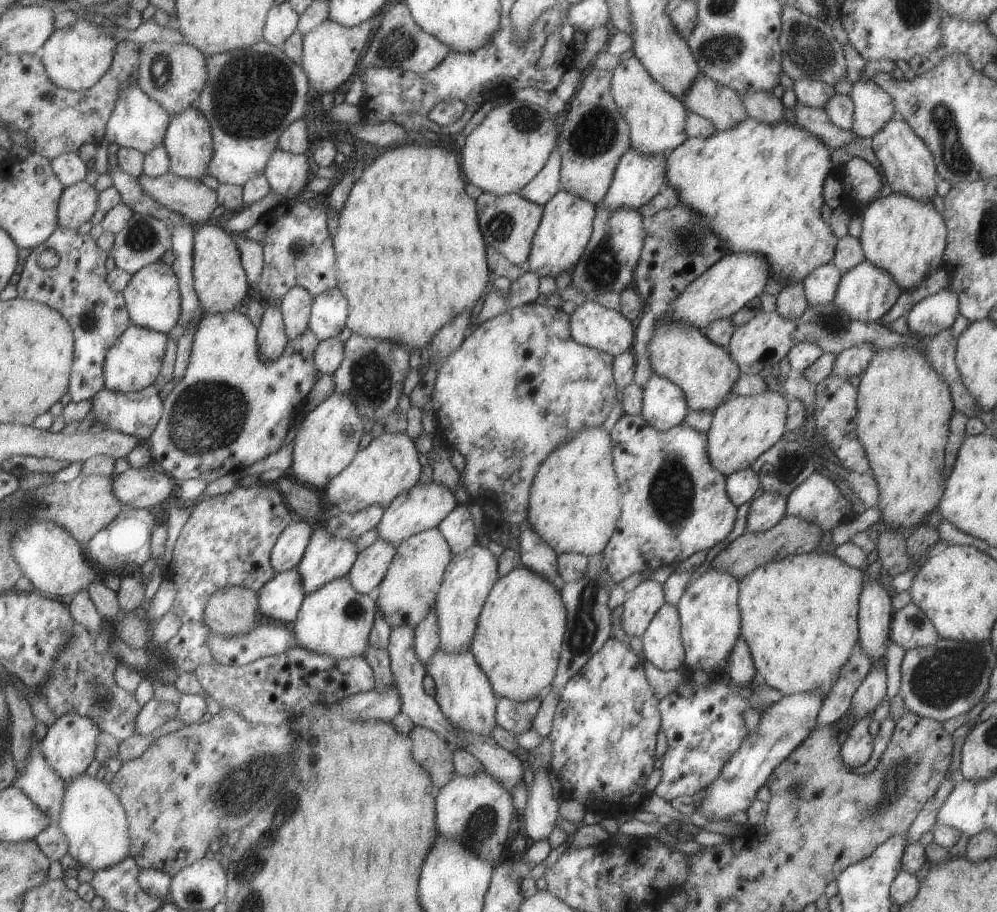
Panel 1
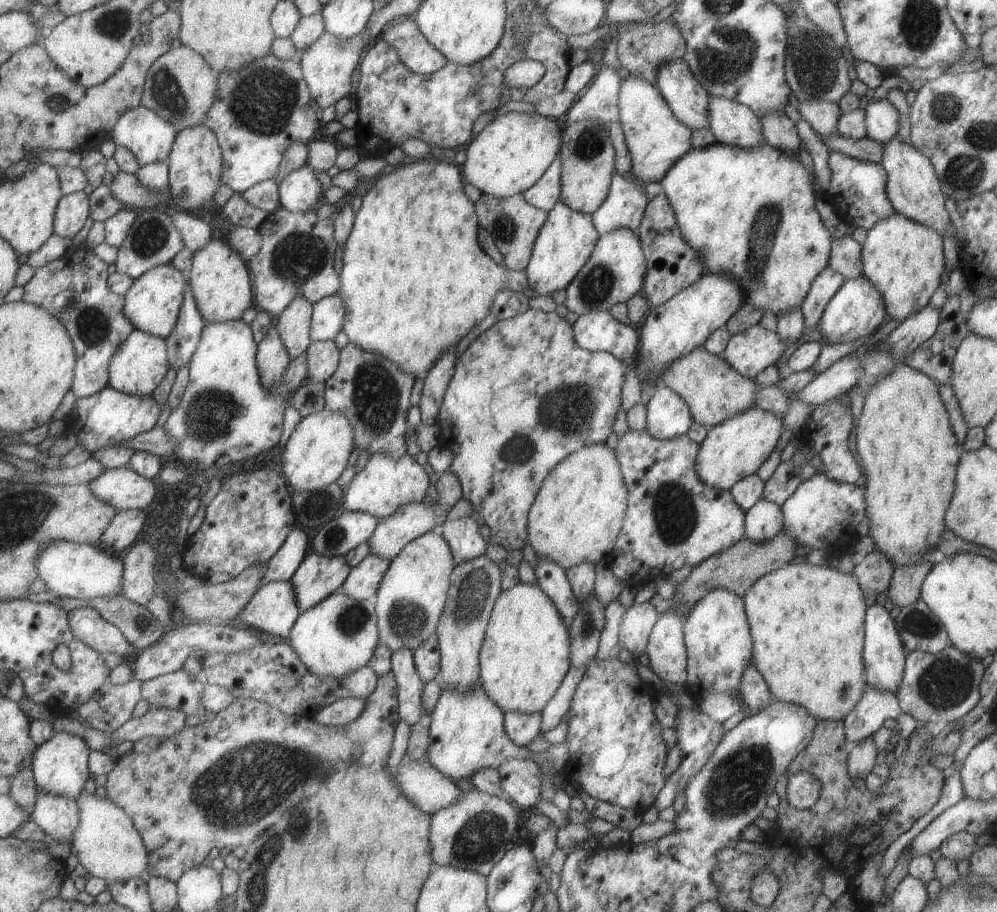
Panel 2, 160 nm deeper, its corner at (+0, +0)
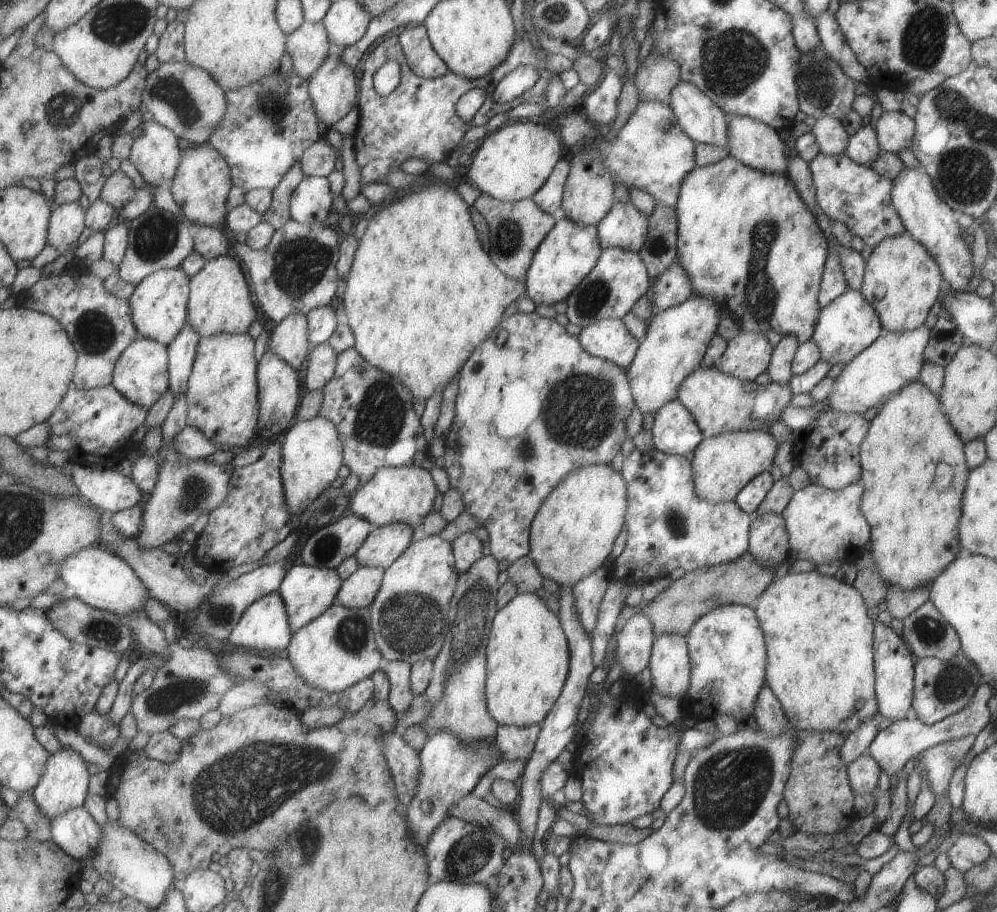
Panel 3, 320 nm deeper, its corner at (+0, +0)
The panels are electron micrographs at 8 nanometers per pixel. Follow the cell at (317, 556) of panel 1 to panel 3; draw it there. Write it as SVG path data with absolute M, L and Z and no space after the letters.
M297 565L286 571L276 591L282 598L292 634L304 624L323 614L329 606L334 604L334 598L341 581L334 569L309 568L305 565Z

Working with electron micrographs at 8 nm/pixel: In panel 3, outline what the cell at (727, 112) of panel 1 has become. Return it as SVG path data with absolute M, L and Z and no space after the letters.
M727 115L728 120L728 154L741 161L749 168L764 173L779 173L785 175L788 171L788 155L785 144L779 138L778 132L770 126L753 120L748 116Z

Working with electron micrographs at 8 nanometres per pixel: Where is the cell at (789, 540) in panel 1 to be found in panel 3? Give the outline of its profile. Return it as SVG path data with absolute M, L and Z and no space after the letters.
M747 552L730 563L696 568L672 581L669 587L657 593L652 600L638 607L639 613L651 623L655 637L662 634L685 637L693 623L711 609L721 605L752 606L756 598L771 584L775 567L762 567Z

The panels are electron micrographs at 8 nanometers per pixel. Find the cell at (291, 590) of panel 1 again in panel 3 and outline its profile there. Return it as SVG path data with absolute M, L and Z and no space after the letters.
M275 591L259 597L243 611L237 624L229 633L225 647L253 648L253 650L265 650L267 654L278 654L279 650L287 648L291 635L282 598Z

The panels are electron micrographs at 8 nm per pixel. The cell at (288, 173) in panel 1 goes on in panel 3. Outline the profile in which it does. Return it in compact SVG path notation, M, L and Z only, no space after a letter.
M304 176L291 193L290 218L306 225L321 223L332 208L332 198L327 177Z

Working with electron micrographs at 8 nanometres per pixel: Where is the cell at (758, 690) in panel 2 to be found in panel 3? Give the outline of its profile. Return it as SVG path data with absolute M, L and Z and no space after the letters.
M766 684L761 687L756 696L752 714L758 729L770 737L779 736L779 733L788 728L789 722L784 715L781 703Z

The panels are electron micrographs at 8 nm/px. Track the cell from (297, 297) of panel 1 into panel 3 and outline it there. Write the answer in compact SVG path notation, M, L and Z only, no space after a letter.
M291 313L278 322L268 335L268 348L279 360L286 362L294 371L305 361L310 342L307 336L305 315Z

